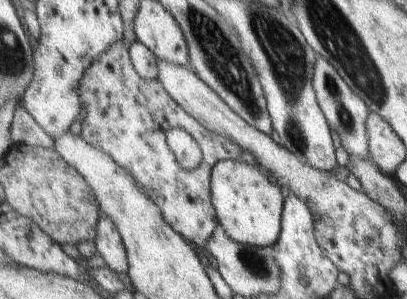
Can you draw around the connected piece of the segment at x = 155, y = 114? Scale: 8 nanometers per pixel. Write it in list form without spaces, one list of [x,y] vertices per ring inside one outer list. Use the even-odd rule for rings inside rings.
[[[125,38],[115,41],[90,68],[84,72],[79,85],[79,96],[83,103],[81,136],[99,150],[107,153],[130,177],[135,179],[140,190],[159,207],[163,218],[194,247],[204,249],[219,225],[215,205],[211,196],[211,171],[221,161],[242,159],[242,149],[228,138],[206,129],[195,117],[171,96],[160,78],[146,79],[138,71],[131,58],[131,43]],[[172,128],[188,131],[203,149],[202,165],[187,172],[180,167],[167,142],[167,133]]]

